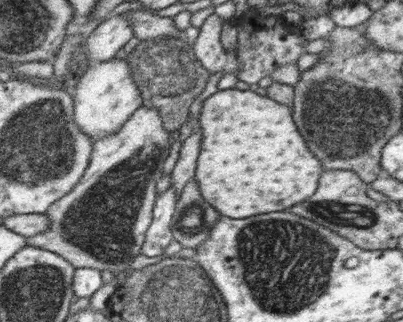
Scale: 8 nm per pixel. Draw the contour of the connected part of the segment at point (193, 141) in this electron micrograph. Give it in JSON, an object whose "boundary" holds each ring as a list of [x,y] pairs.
{"boundary":[[[193,133],[189,139],[185,139],[181,145],[179,158],[172,170],[171,185],[175,187],[177,198],[180,197],[183,187],[187,181],[193,179],[195,175],[195,165],[197,165],[197,155],[199,155],[199,145],[201,145],[201,133]]]}

